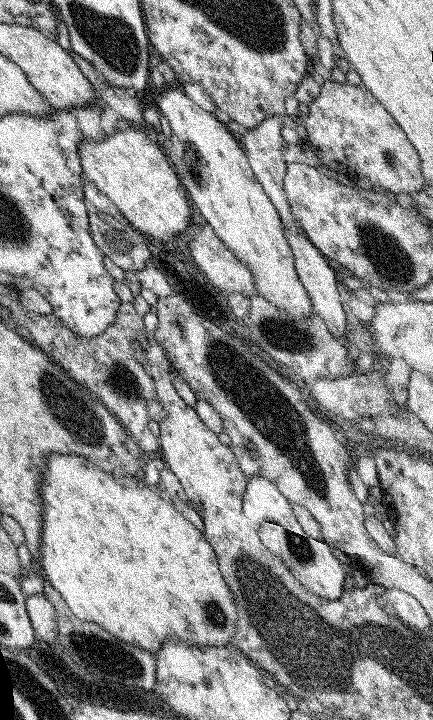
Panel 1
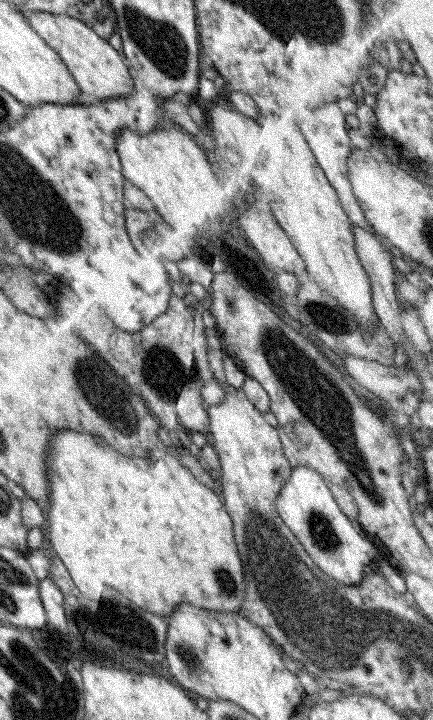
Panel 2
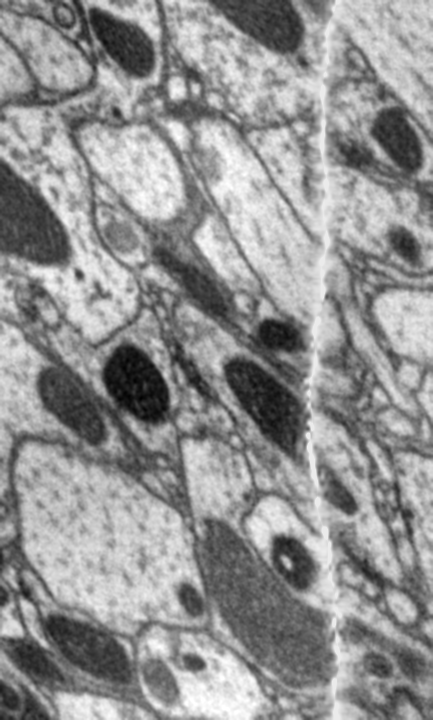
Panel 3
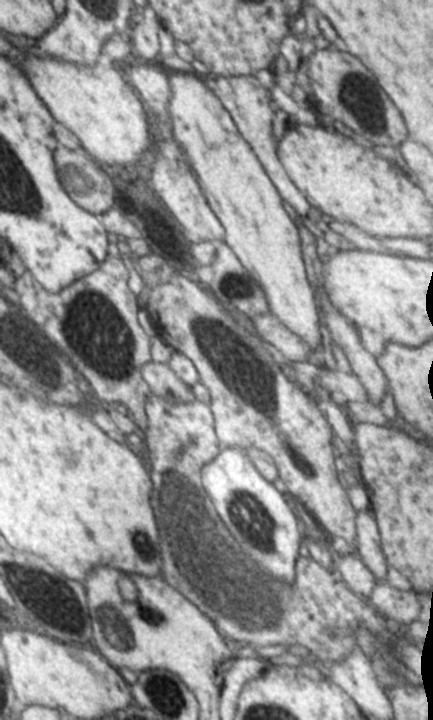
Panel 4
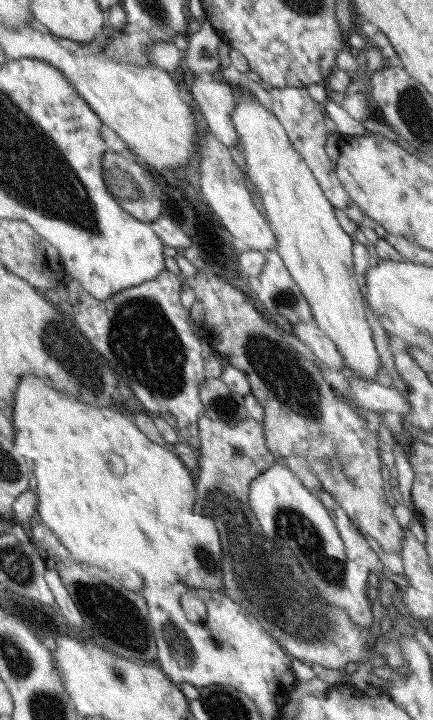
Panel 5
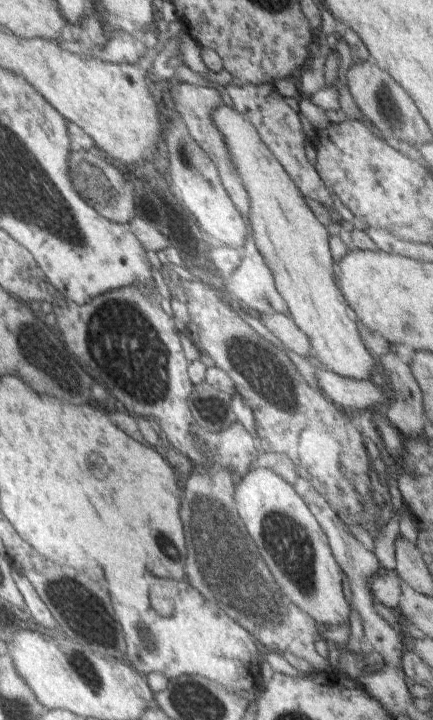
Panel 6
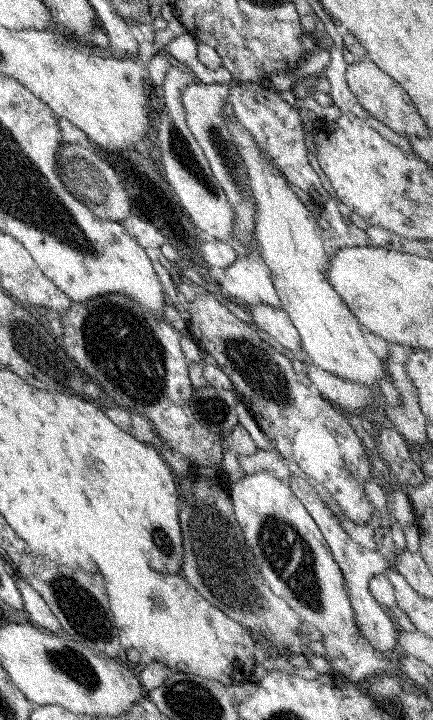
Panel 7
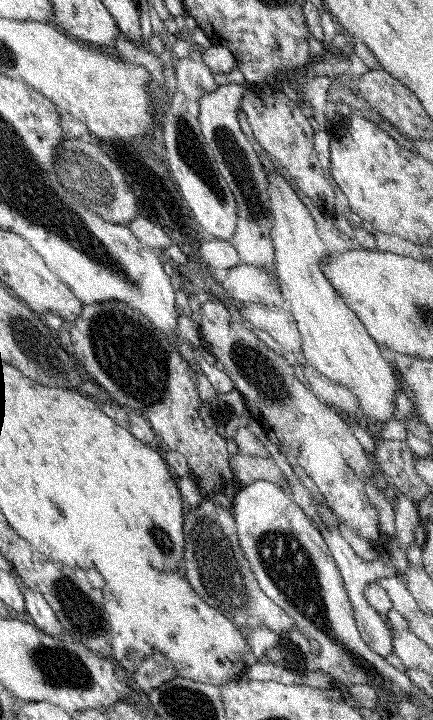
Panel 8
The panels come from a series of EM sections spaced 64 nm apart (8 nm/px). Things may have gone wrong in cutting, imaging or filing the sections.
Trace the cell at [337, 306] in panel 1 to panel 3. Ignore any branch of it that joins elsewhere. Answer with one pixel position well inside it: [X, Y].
[363, 339]

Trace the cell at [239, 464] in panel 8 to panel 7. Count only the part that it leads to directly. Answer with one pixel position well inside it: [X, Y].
[266, 460]

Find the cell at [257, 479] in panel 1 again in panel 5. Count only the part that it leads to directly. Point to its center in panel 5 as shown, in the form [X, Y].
[299, 527]

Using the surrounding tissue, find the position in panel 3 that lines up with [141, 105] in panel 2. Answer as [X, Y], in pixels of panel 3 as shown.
[113, 105]

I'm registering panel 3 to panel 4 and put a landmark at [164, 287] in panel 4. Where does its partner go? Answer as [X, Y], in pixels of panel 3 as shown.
[198, 335]

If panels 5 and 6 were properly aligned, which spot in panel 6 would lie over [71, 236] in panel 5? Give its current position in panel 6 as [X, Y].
[51, 242]

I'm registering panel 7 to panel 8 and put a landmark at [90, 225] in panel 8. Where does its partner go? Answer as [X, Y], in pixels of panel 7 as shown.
[80, 223]

